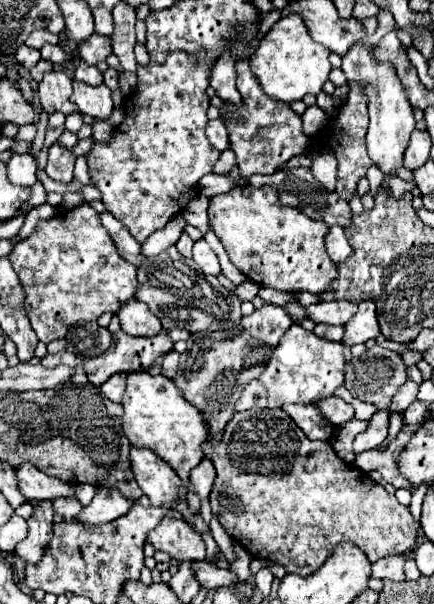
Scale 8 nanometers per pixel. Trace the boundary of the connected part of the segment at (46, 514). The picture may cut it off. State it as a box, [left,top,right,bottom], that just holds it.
[16,500,54,566]

